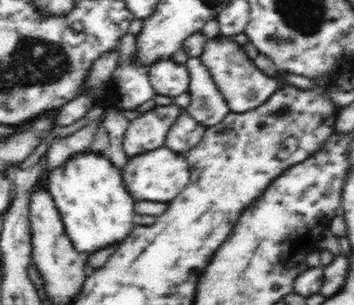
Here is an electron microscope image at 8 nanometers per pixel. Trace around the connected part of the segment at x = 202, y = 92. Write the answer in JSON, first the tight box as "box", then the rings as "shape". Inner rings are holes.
{"box":[185,57,231,127],"shape":[[[190,57],[185,65],[189,71],[189,95],[190,105],[185,107],[194,121],[201,123],[204,127],[212,127],[220,123],[231,111],[218,90],[207,67],[202,63],[200,57]]]}

